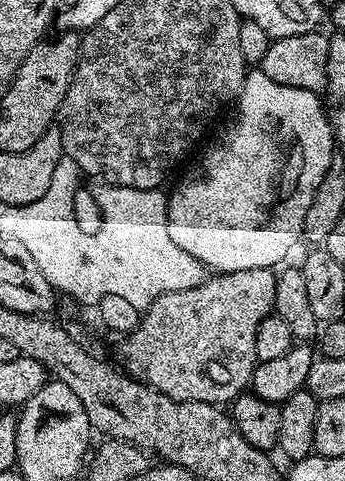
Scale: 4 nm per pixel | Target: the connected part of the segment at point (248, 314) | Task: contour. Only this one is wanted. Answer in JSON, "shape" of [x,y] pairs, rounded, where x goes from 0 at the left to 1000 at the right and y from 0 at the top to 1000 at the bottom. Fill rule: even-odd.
{"shape":[[[777,555],[643,563],[609,570],[577,593],[528,605],[481,605],[441,634],[423,638],[400,676],[377,688],[351,721],[359,769],[386,786],[449,807],[522,838],[672,840],[725,802],[733,765],[751,748],[739,701],[751,676],[794,653],[806,574]]]}

